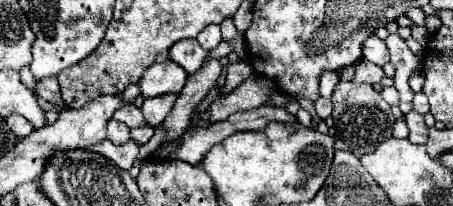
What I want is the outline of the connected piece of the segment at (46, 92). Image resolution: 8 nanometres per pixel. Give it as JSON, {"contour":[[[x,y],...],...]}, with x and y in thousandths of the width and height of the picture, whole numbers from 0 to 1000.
{"contour":[[[102,374],[102,383],[79,393],[79,451],[84,451],[93,481],[102,481],[106,500],[124,510],[124,519],[141,500],[141,481],[137,481],[137,461],[132,461],[132,413],[128,413],[124,374]]]}

